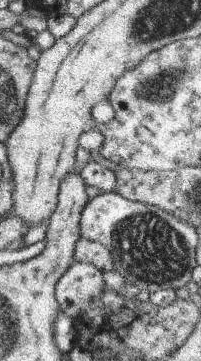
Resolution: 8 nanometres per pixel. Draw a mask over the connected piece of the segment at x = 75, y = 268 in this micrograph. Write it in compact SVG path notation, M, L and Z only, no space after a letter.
M73 262L55 283L58 309L71 320L105 289L103 271L85 262Z

